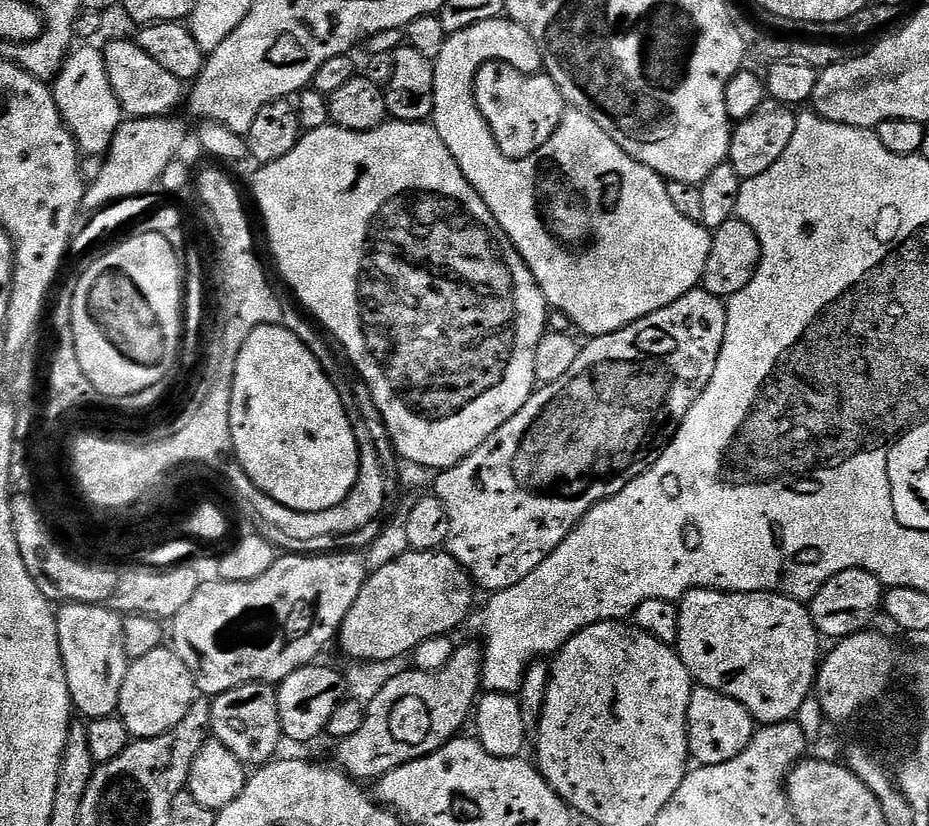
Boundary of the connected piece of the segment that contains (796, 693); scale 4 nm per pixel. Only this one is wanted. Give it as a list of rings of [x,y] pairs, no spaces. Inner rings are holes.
[[[692,588],[680,599],[678,607],[680,609],[678,638],[674,647],[680,653],[680,660],[686,666],[686,670],[699,687],[718,690],[722,694],[734,698],[751,714],[753,721],[759,722],[761,725],[777,724],[793,719],[797,715],[795,712],[807,702],[808,696],[810,700],[814,692],[818,665],[822,659],[822,651],[820,652],[822,637],[816,631],[811,611],[801,601],[794,600],[791,596],[782,596],[779,592],[719,592],[713,588]]]

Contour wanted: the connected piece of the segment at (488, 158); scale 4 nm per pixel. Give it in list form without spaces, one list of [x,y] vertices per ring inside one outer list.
[[[507,18],[478,22],[478,26],[470,26],[458,34],[449,36],[446,46],[442,46],[442,54],[438,54],[438,58],[434,61],[436,65],[434,70],[434,110],[430,117],[430,123],[433,128],[438,130],[438,138],[442,138],[442,142],[446,142],[446,150],[450,150],[450,154],[454,154],[464,177],[470,181],[476,193],[486,202],[486,206],[492,211],[504,233],[512,239],[512,244],[519,250],[520,257],[534,274],[534,278],[538,282],[542,294],[548,299],[549,305],[555,311],[557,308],[562,315],[569,316],[585,332],[585,337],[591,338],[610,334],[614,330],[622,330],[626,326],[630,326],[630,322],[638,322],[638,318],[646,318],[646,314],[654,314],[654,310],[662,310],[666,306],[670,306],[670,302],[682,298],[682,294],[691,292],[693,288],[697,287],[703,281],[706,258],[710,254],[710,246],[712,245],[709,229],[693,217],[692,221],[690,217],[683,216],[679,206],[672,201],[672,196],[668,193],[669,185],[664,177],[654,170],[642,166],[642,162],[630,158],[630,154],[626,154],[626,150],[622,150],[622,146],[618,146],[618,142],[614,142],[614,138],[610,138],[610,134],[606,134],[606,130],[602,130],[602,126],[598,126],[598,122],[594,122],[594,118],[583,114],[565,115],[561,124],[554,130],[550,140],[536,153],[532,153],[529,157],[524,157],[521,160],[511,160],[503,156],[490,126],[485,122],[475,102],[475,76],[484,63],[489,63],[492,60],[509,63],[510,66],[514,66],[515,70],[526,73],[539,73],[544,67],[544,59],[534,42],[534,38],[530,38],[530,34],[522,26],[518,26]]]

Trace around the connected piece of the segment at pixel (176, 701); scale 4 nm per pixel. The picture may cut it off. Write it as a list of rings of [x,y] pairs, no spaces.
[[[161,646],[129,663],[126,682],[122,682],[118,715],[128,728],[129,737],[154,738],[178,726],[197,696],[196,682],[186,662],[171,647]]]

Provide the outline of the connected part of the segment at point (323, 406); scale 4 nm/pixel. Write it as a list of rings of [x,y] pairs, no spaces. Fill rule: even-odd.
[[[280,324],[258,326],[238,354],[234,386],[230,398],[230,434],[236,461],[262,492],[282,507],[295,512],[321,512],[338,506],[356,484],[360,469],[354,430],[334,382],[322,370],[318,358],[310,354],[303,339]]]

